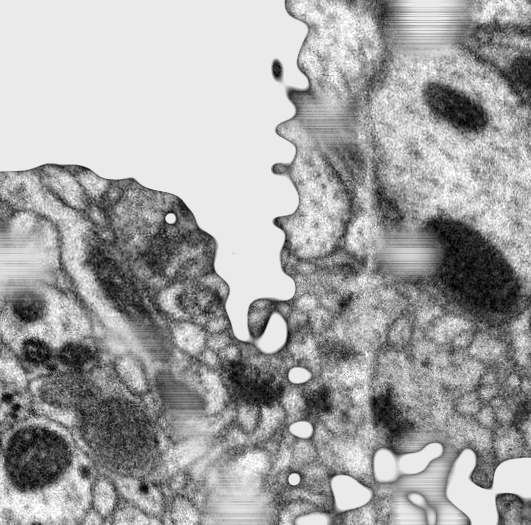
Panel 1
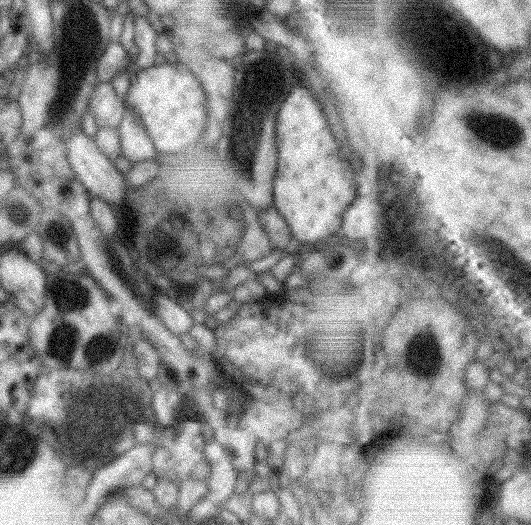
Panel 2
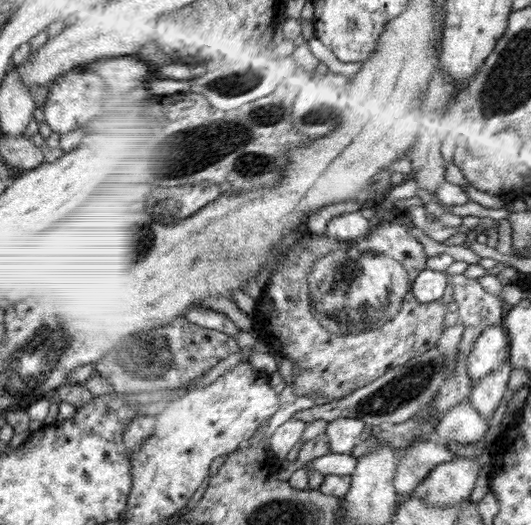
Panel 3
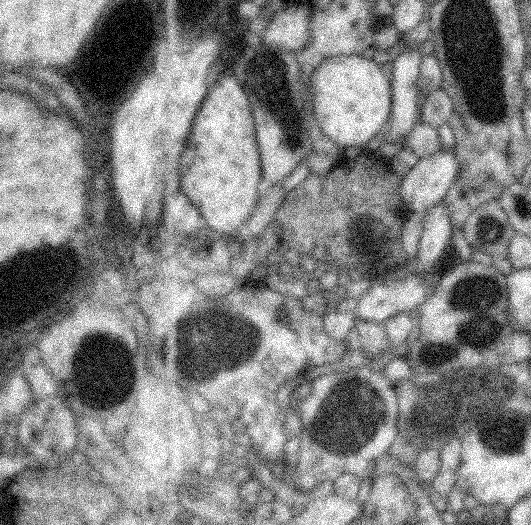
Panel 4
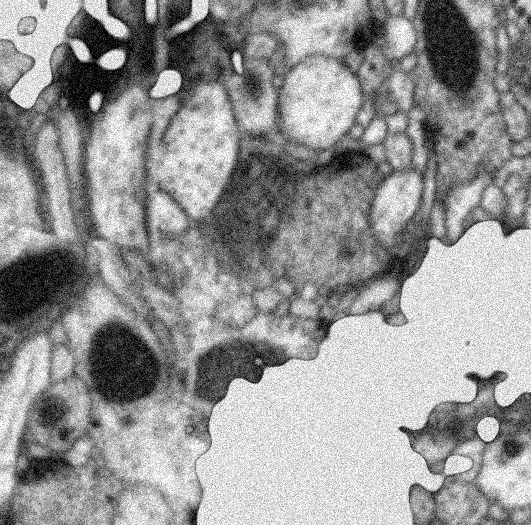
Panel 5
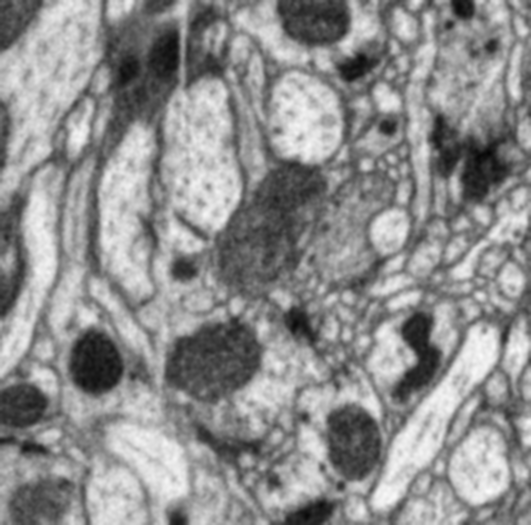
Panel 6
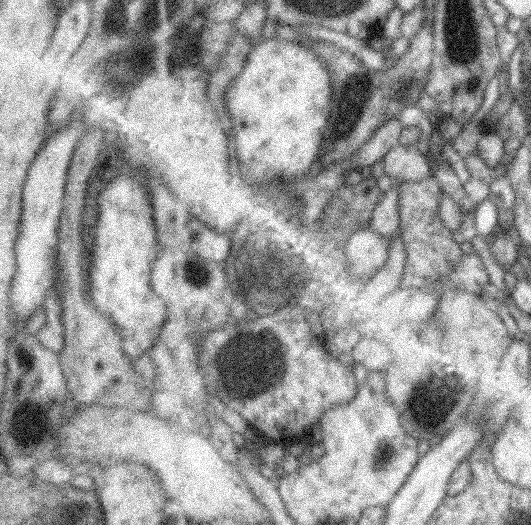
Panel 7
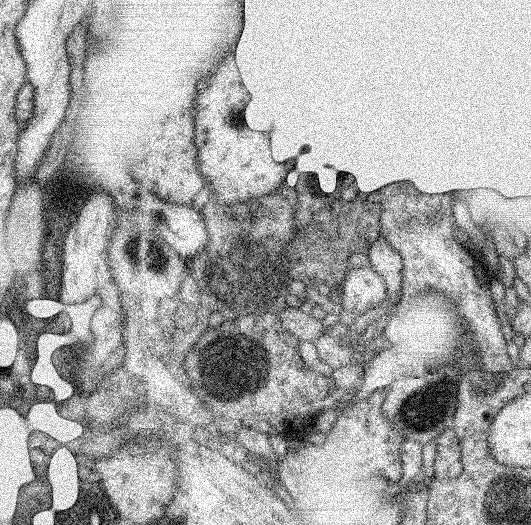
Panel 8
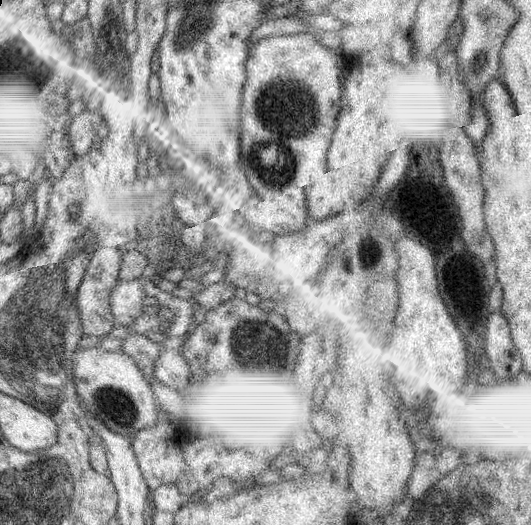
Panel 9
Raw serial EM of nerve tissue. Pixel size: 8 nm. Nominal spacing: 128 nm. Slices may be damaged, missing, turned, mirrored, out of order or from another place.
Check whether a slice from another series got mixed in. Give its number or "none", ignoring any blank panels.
3

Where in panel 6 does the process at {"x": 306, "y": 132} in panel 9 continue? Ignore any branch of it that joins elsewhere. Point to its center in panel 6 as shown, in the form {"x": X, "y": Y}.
{"x": 308, "y": 115}

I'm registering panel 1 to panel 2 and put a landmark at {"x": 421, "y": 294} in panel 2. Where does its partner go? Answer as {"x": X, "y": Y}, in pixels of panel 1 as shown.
{"x": 424, "y": 314}

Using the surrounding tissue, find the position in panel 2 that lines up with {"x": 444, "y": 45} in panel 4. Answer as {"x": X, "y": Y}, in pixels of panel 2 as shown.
{"x": 103, "y": 47}

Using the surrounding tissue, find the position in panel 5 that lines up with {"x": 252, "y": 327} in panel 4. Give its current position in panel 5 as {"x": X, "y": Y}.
{"x": 269, "y": 355}

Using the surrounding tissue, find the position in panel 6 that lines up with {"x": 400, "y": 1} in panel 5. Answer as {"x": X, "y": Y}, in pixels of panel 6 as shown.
{"x": 416, "y": 14}

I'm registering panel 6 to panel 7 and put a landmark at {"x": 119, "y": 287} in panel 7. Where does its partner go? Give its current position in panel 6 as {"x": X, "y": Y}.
{"x": 109, "y": 285}

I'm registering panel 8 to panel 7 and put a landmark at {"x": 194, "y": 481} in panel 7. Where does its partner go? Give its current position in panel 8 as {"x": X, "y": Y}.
{"x": 202, "y": 488}

